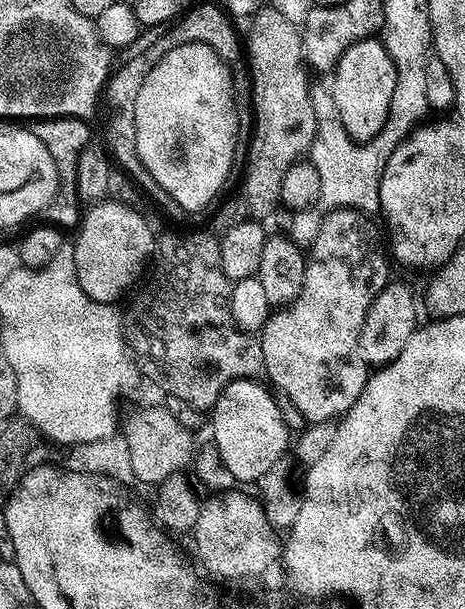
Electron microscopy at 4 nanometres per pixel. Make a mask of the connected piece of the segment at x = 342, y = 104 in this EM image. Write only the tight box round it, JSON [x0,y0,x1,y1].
[333,38,397,141]

